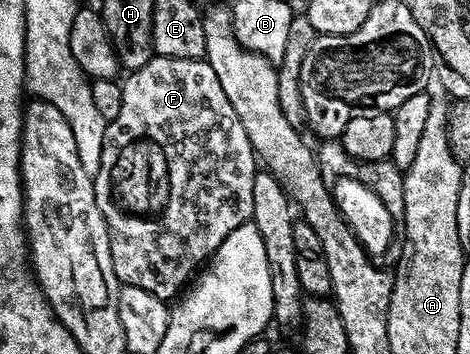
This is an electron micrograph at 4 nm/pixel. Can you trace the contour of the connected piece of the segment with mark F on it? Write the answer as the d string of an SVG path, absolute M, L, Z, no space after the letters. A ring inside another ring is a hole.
M153 56L144 66L130 71L126 77L127 79L122 79L121 82L123 88L121 112L117 112L117 120L107 124L105 140L101 148L101 164L97 173L93 175L95 199L97 200L97 208L101 208L101 216L107 225L111 255L113 256L113 272L119 277L120 283L125 286L145 288L145 292L149 292L153 296L171 300L188 285L192 275L214 255L217 247L225 240L225 236L229 236L229 232L233 232L238 226L251 220L253 180L257 173L257 159L255 150L249 144L245 124L241 124L237 112L233 112L233 104L229 104L229 99L225 96L225 92L217 80L217 72L213 72L213 68L209 68L207 61L198 58Z

